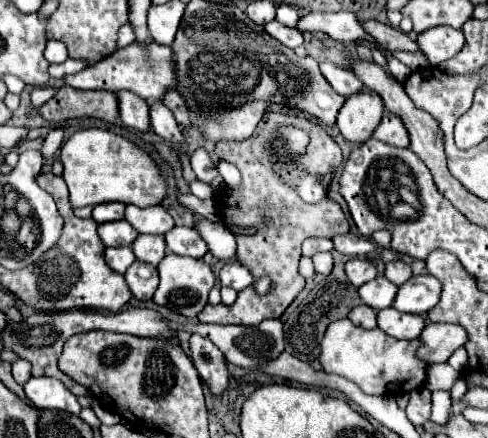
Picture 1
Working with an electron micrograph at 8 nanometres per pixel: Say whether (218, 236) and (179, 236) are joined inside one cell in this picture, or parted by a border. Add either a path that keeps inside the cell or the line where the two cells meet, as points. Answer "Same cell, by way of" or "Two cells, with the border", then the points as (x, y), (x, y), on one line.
Two cells, with the border (195, 227), (196, 231), (203, 237), (203, 240), (205, 240), (205, 242), (207, 243), (208, 252)

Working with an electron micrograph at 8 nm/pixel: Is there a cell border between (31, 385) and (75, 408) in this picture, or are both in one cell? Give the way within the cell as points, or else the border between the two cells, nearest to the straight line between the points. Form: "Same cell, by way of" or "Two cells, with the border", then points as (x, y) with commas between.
Same cell, by way of (70, 399)

